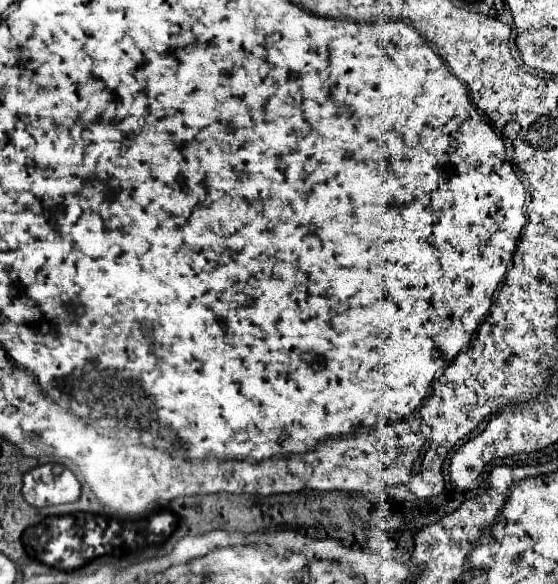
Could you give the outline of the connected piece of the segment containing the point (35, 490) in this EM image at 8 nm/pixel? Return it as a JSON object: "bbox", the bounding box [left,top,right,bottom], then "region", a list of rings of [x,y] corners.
{"bbox":[23,464,81,508],"region":[[[43,464],[23,476],[23,498],[34,508],[67,504],[79,498],[81,486],[75,474],[61,464]]]}

